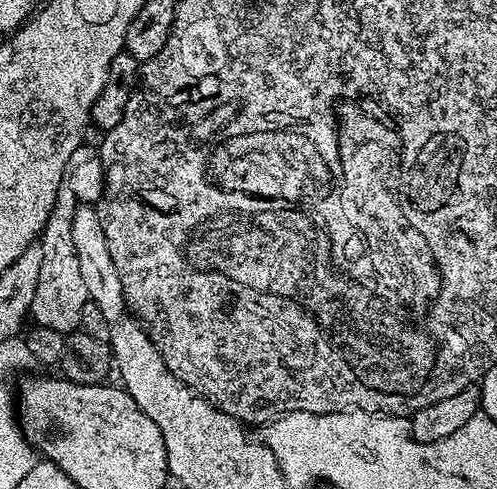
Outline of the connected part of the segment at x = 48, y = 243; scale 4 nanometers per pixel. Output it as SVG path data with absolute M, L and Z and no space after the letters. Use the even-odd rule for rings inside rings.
M88 145L74 148L70 160L66 160L66 172L62 172L62 184L58 188L50 220L46 220L38 239L42 269L38 271L38 288L34 288L30 318L35 325L54 328L54 332L65 336L79 327L82 308L90 300L86 292L86 280L82 280L82 272L78 269L78 256L74 252L72 239L74 212L78 205L76 194L88 200L91 194L99 196L104 192L104 166L100 163L100 151L95 145Z

